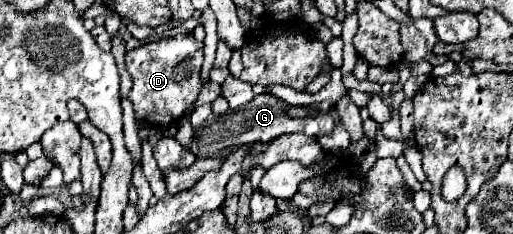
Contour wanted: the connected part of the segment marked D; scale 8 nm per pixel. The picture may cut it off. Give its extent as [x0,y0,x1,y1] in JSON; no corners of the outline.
[125,33,203,129]

